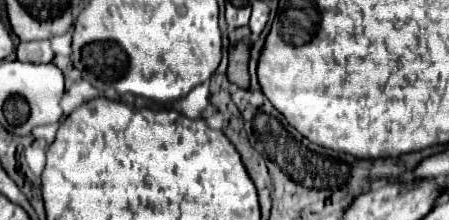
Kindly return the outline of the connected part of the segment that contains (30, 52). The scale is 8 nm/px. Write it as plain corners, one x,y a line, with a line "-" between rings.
50,40
20,42
16,54
18,54
20,62
32,62
32,64
48,64
48,62
54,60
54,52
50,48

